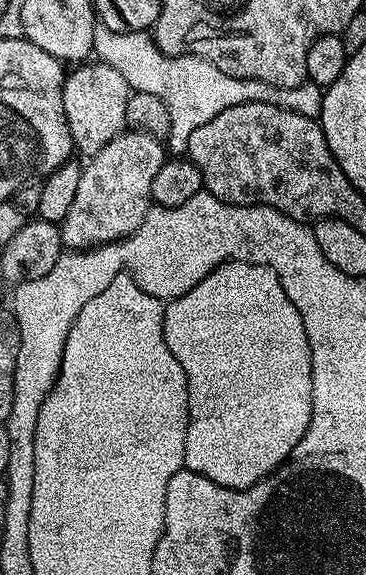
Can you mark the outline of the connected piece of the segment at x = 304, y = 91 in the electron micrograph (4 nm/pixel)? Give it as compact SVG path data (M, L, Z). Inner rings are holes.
M99 24L95 28L93 44L94 57L121 72L132 91L149 92L157 96L157 100L165 100L165 108L169 108L169 136L165 146L175 156L186 155L189 136L193 136L201 124L209 124L213 116L237 104L268 102L314 119L318 119L323 107L324 91L313 81L305 81L297 88L277 88L261 80L229 76L211 62L191 54L162 54L154 37L141 30L110 30Z

